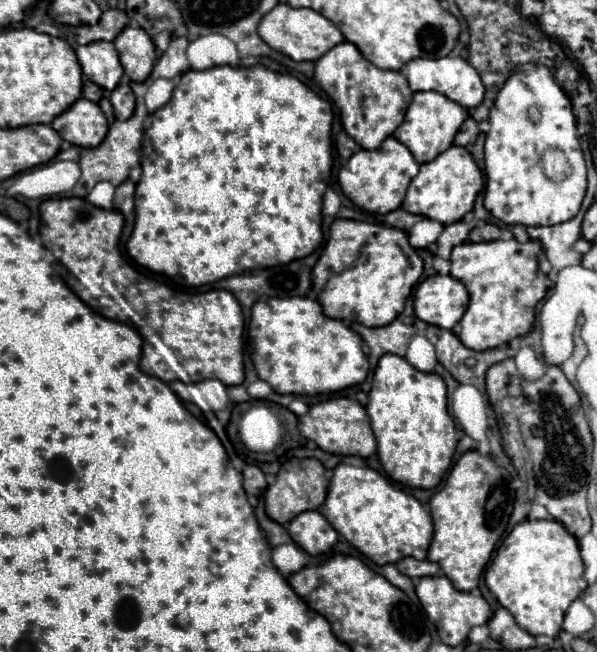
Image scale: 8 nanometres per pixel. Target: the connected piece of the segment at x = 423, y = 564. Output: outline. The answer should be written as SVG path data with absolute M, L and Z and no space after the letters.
M406 556L406 560L398 560L396 568L410 576L410 578L422 578L422 576L436 576L440 574L440 566L430 560L414 560L412 556Z

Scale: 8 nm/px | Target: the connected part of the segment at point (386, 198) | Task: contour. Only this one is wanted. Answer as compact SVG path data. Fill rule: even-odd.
M394 136L386 138L384 144L378 150L358 150L348 164L340 170L338 174L338 182L342 192L360 208L368 210L368 212L376 212L376 214L386 214L392 212L396 208L400 208L404 196L406 196L406 188L410 184L410 180L418 174L420 164L414 160L412 152L398 142Z

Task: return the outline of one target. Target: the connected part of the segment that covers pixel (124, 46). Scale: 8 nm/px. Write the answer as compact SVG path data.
M126 26L116 36L114 46L120 54L124 74L132 82L144 82L150 76L154 60L156 60L152 38L146 32L142 32L142 28Z

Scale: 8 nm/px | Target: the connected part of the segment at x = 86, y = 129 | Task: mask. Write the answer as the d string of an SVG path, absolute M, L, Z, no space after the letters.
M78 98L62 116L52 120L52 128L74 146L94 148L104 140L108 120L96 102Z

